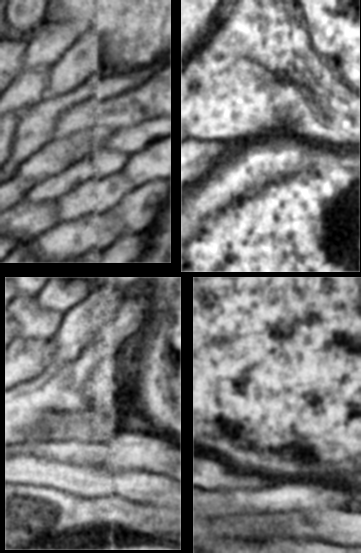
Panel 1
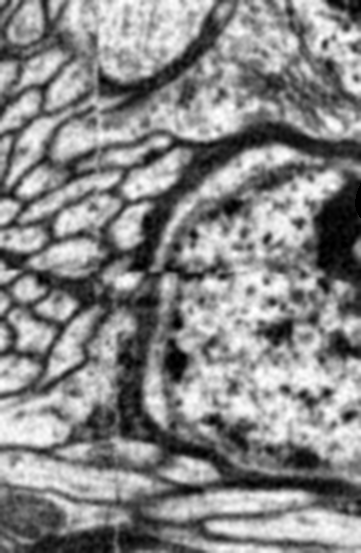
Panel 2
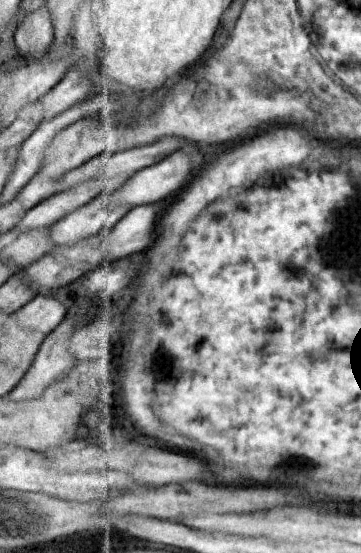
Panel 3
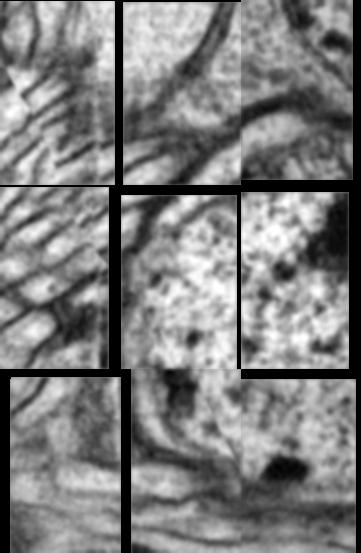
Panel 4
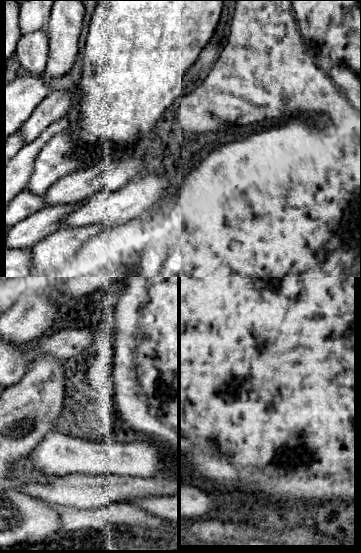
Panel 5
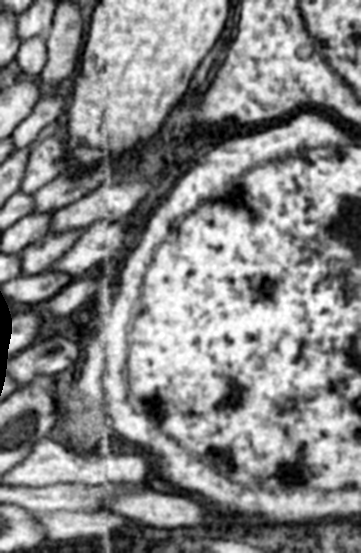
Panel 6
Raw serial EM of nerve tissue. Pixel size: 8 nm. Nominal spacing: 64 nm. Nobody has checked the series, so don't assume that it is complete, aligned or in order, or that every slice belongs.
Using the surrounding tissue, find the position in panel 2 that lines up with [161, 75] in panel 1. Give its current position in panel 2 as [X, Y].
[162, 89]

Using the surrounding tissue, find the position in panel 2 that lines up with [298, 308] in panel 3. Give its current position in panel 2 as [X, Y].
[307, 308]

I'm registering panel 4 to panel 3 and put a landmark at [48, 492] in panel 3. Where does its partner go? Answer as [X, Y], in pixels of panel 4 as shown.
[59, 508]

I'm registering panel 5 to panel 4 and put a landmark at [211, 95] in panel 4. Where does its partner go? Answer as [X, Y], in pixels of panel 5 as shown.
[208, 102]

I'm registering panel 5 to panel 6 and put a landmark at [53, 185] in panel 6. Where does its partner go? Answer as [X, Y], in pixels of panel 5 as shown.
[53, 189]

